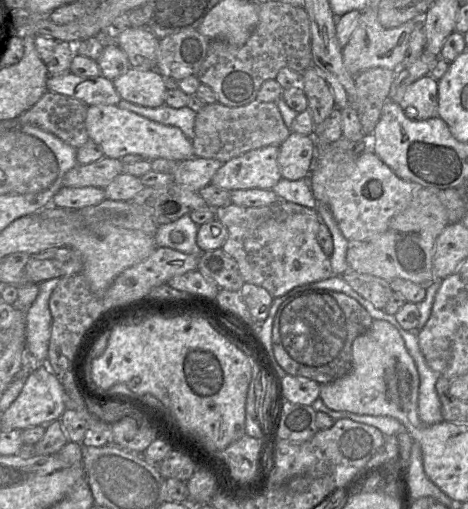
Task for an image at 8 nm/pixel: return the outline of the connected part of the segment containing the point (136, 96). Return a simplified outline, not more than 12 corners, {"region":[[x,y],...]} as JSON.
{"region":[[130,68],[113,80],[121,99],[143,107],[165,104],[157,70]]}

